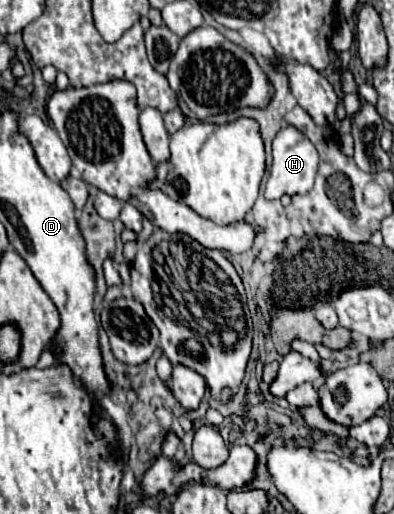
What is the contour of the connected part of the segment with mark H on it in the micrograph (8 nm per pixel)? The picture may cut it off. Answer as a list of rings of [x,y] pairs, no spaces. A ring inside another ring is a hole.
[[[292,125],[282,127],[272,143],[272,155],[274,155],[274,161],[270,167],[270,177],[268,177],[266,187],[264,187],[264,197],[268,201],[280,199],[282,195],[308,193],[312,189],[314,177],[318,171],[318,151],[310,143],[310,139],[304,137],[304,133],[300,133]]]

